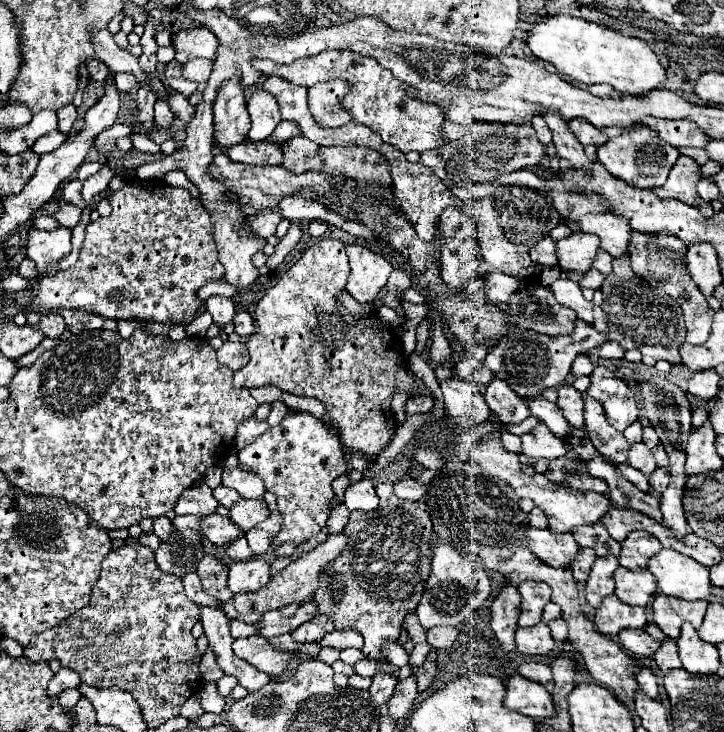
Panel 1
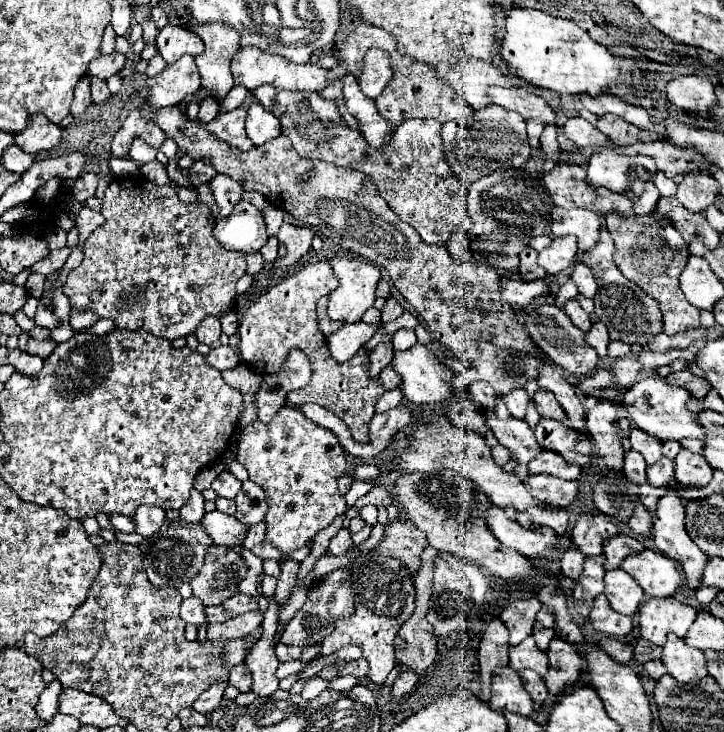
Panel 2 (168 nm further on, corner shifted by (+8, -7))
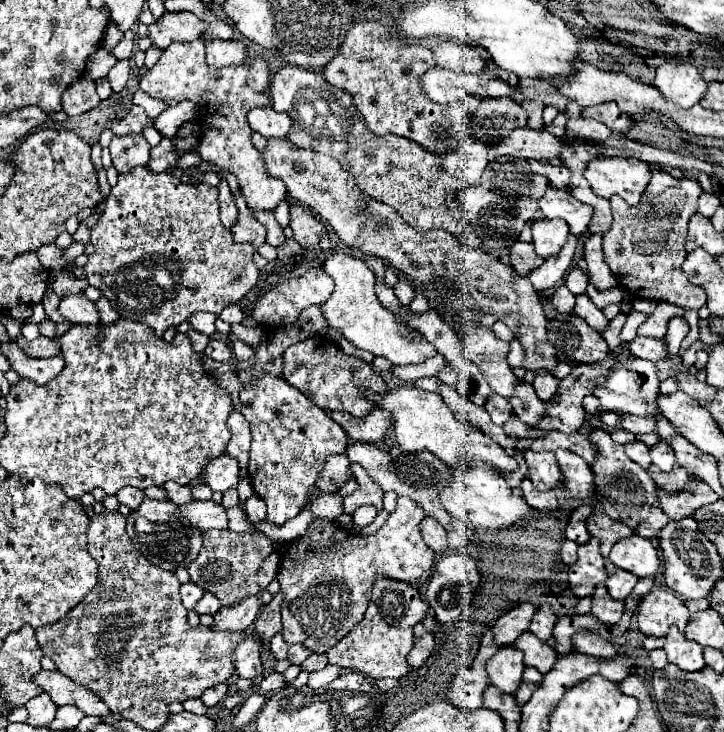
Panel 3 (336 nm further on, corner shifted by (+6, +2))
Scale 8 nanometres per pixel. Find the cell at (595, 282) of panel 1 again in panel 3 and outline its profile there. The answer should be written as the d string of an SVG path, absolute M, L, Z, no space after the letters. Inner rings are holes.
M562 284L558 286L558 290L552 296L552 306L556 308L556 312L564 312L564 314L572 314L572 306L574 306L574 296L570 294L570 290Z

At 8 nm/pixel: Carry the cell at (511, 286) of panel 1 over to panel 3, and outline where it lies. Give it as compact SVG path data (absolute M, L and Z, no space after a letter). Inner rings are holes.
M570 234L568 236L568 242L564 244L564 250L558 256L548 258L540 268L536 268L528 276L528 280L532 282L532 286L536 290L546 290L546 288L552 288L558 282L562 282L562 278L566 276L566 272L568 272L568 268L572 264L572 258L574 258L574 250L576 250L578 240L580 240L580 236Z

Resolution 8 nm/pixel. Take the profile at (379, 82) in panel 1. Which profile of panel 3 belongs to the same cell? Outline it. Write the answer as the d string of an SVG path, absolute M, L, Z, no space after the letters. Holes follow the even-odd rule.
M212 40L206 42L206 60L210 68L244 64L248 60L248 50L238 40Z

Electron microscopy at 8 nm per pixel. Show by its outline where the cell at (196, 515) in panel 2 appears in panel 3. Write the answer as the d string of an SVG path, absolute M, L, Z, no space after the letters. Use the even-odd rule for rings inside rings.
M164 482L164 492L166 492L168 500L174 504L184 504L184 502L192 500L192 488L190 486L182 486L176 482Z

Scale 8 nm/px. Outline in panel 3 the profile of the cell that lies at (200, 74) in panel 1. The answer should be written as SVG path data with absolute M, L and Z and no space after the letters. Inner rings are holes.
M194 40L194 42L186 42L186 44L176 42L176 44L168 46L164 50L160 62L140 78L140 90L144 90L152 98L158 98L158 100L166 102L168 106L178 104L182 100L194 102L200 108L200 112L204 114L204 116L200 116L200 124L204 124L204 128L206 128L202 138L200 138L200 144L198 144L198 154L202 156L202 160L208 160L208 162L216 164L218 168L234 174L240 182L246 204L250 208L270 210L270 212L276 210L280 200L286 196L286 186L278 178L272 178L268 172L264 172L264 158L252 144L252 130L250 130L248 120L246 120L246 116L252 108L270 106L270 68L268 68L268 62L262 56L252 58L252 62L244 62L240 66L212 70L206 64L204 40Z

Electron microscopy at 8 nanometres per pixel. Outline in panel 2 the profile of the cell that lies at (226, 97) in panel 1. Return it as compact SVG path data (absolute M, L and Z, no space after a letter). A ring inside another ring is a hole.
M222 23L192 25L188 27L204 41L206 49L196 57L200 69L202 87L210 91L210 97L222 105L230 89L234 87L234 77L230 75L230 59L240 49L240 35L232 27Z

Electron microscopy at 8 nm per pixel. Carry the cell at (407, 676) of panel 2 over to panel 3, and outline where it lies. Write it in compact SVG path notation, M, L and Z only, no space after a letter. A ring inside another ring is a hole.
M420 622L420 624L414 626L414 638L416 638L416 644L414 644L412 652L408 654L408 664L416 670L416 668L420 668L420 666L428 660L428 656L432 654L432 650L434 650L434 636L432 636L432 634L424 628L424 624Z

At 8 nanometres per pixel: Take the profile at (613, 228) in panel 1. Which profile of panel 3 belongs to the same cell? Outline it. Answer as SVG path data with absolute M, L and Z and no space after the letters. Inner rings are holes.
M548 188L546 194L538 200L540 214L546 218L562 218L566 220L572 234L582 236L592 218L592 208L574 200L566 190Z

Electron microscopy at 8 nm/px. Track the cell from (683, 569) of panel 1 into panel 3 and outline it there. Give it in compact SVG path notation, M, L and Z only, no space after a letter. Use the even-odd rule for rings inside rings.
M632 534L632 538L616 542L610 550L608 560L618 568L636 574L638 578L654 578L662 566L662 560L658 558L658 550L654 548L654 544L638 534Z

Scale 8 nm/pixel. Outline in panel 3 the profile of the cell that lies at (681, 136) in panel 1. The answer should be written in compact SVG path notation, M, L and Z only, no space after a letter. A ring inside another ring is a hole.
M614 102L586 106L586 108L582 108L582 118L594 118L594 120L606 124L612 132L626 132L628 116Z

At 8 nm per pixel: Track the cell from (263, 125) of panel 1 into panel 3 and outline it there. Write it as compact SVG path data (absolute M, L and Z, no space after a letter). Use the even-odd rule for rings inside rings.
M254 108L248 114L250 128L260 132L264 138L288 138L292 130L292 120L288 114L276 112L274 108Z

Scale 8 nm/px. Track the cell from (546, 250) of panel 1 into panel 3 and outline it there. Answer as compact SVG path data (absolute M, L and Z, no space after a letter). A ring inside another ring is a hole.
M514 242L510 248L510 266L522 276L526 278L534 268L542 266L544 258L540 258L534 252L534 246L530 242Z

